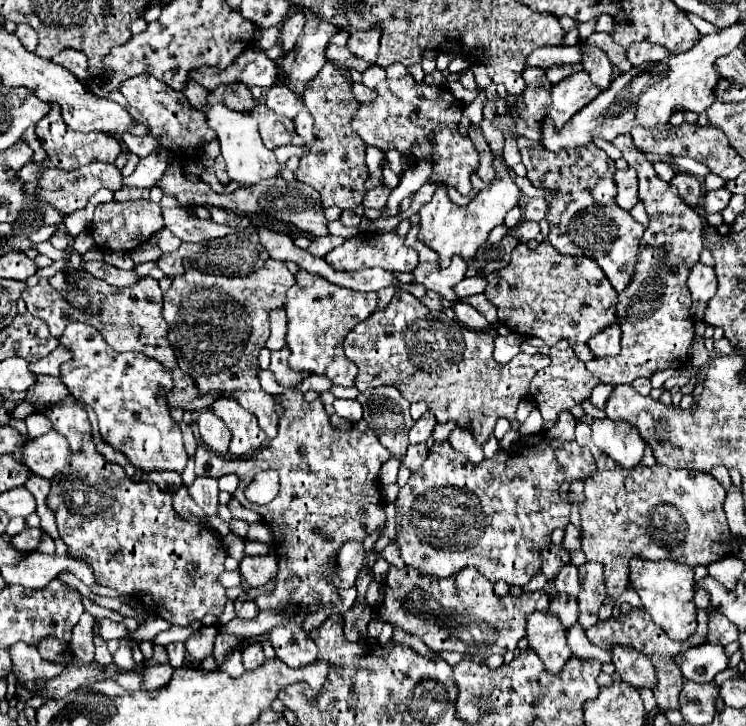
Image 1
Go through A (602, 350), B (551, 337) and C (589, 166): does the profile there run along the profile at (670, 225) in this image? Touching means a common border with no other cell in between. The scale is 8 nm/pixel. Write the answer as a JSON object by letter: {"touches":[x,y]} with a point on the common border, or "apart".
{"A":{"touches":[620,346]},"B":{"touches":[616,309]},"C":{"touches":[637,263]}}

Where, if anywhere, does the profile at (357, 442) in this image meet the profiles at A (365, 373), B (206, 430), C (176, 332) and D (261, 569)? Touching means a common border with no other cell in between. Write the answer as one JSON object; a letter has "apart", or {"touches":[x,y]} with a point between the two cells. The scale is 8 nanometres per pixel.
{"A":"apart","B":{"touches":[211,451]},"C":{"touches":[277,429]},"D":{"touches":[277,567]}}

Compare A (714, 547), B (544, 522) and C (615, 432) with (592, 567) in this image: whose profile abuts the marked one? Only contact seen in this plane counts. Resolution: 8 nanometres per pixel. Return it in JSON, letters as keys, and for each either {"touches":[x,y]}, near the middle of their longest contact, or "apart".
{"A":{"touches":[603,573]},"B":"apart","C":"apart"}

